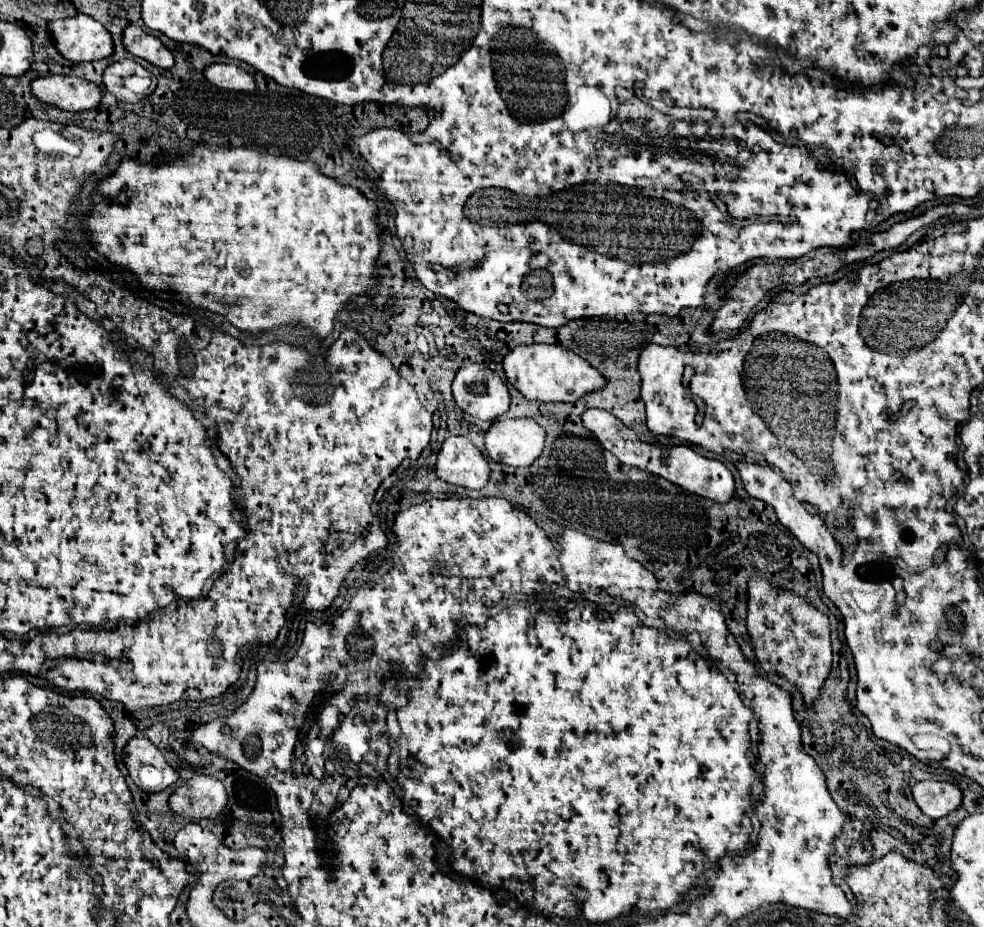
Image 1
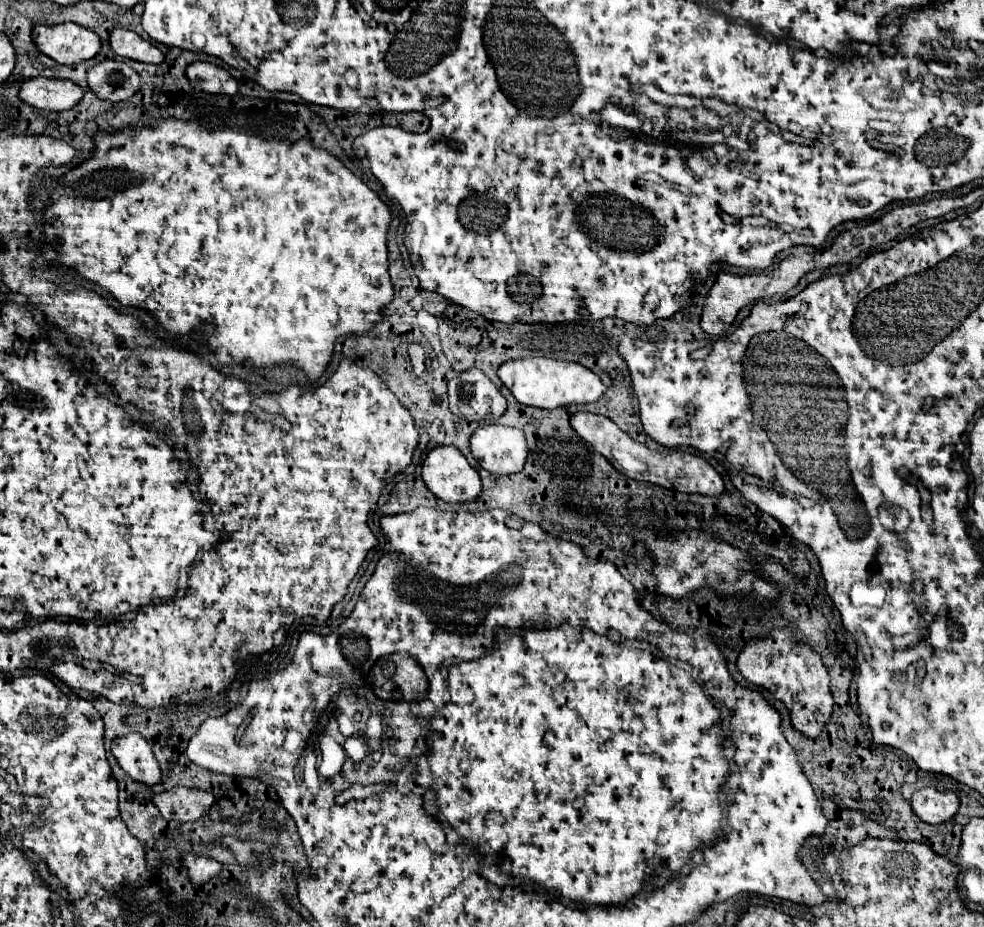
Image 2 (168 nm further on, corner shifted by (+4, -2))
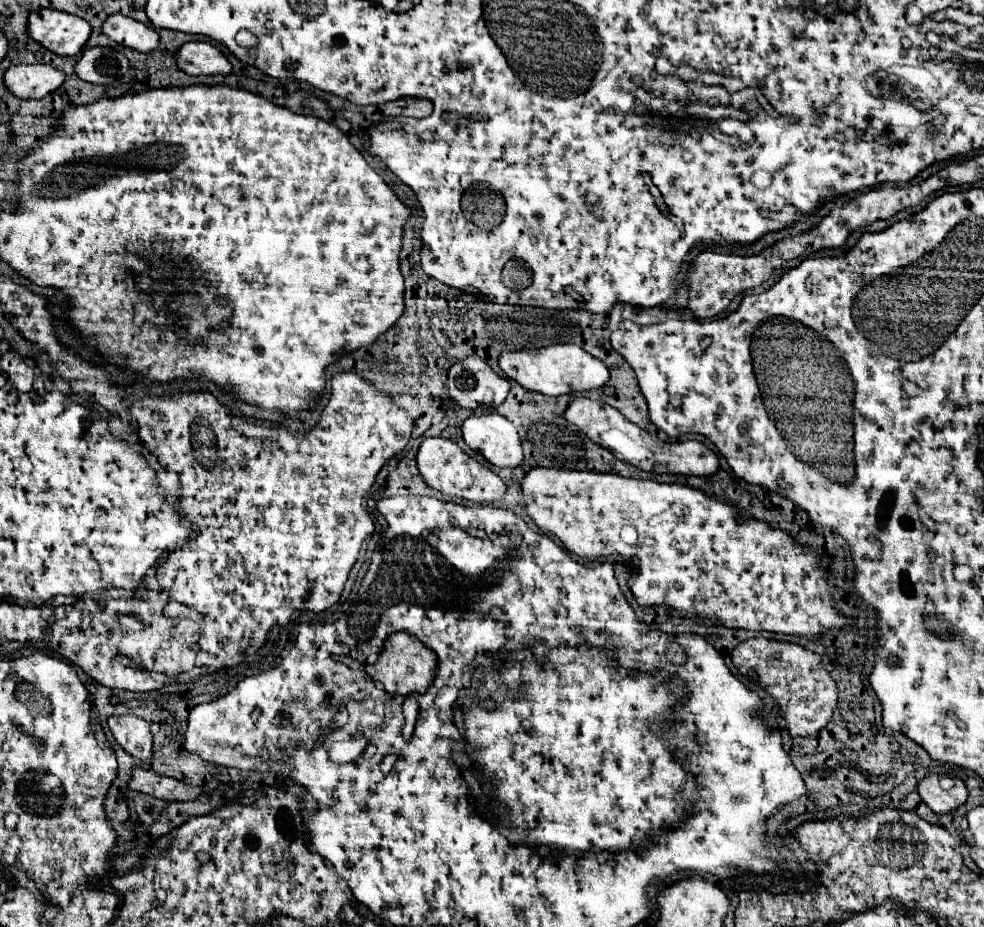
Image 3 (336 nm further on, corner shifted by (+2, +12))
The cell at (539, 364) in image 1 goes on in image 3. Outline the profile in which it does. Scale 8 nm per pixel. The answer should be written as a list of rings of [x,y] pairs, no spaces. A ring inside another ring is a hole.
[[[549,345],[539,349],[537,353],[505,351],[499,357],[499,367],[509,379],[517,381],[521,387],[543,395],[553,395],[553,397],[565,395],[569,391],[581,393],[589,389],[599,389],[609,381],[609,371],[605,363],[591,357],[587,351],[583,351],[577,345]]]

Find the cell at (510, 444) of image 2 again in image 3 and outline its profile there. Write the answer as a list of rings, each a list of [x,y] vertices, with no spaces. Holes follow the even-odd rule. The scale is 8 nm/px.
[[[497,413],[471,415],[463,421],[465,443],[497,467],[517,467],[523,461],[523,447],[511,421]]]

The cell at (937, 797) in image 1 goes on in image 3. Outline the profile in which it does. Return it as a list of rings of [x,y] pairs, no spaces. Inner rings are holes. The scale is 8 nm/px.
[[[927,775],[919,781],[917,791],[919,791],[921,799],[927,803],[927,807],[939,815],[949,813],[949,811],[965,805],[965,801],[967,801],[967,787],[959,777],[955,779],[955,785],[949,791],[945,791],[939,787],[937,775]]]

